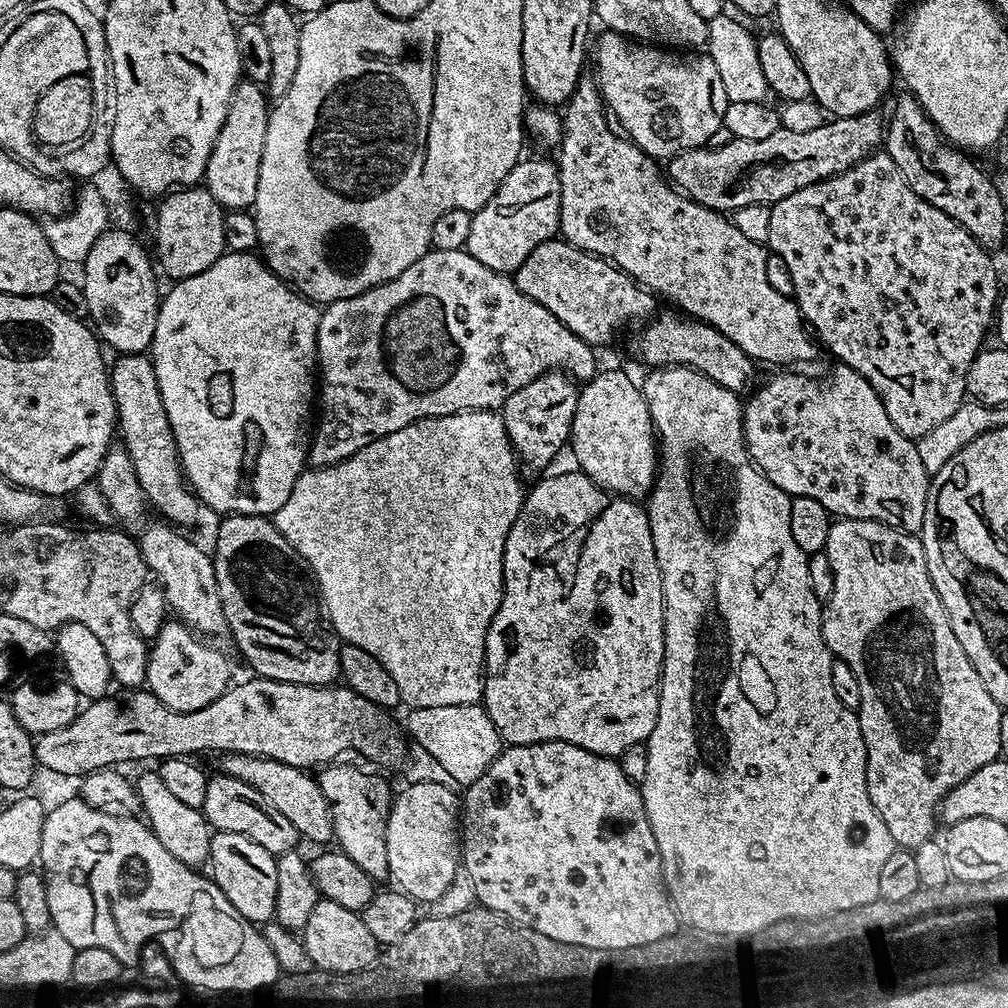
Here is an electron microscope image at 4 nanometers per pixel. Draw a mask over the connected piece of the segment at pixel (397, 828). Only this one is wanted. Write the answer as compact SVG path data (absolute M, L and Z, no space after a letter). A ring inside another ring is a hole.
M435 782L408 784L395 793L386 822L386 858L388 875L399 891L417 902L430 902L450 886L457 868L462 864L462 804L457 793Z

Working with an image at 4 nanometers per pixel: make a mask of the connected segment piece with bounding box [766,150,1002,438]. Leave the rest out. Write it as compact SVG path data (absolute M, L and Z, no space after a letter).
M877 150L850 170L806 186L790 194L790 198L782 198L777 204L771 205L770 234L766 244L773 253L776 251L780 255L780 260L792 279L791 295L811 331L820 335L821 342L837 356L835 359L839 363L849 364L855 372L862 374L862 378L866 378L866 382L870 382L870 386L874 386L882 406L886 406L890 422L894 422L894 426L902 435L915 438L930 434L934 426L946 422L946 418L950 418L950 414L954 414L954 410L958 410L958 406L964 403L968 391L968 371L974 358L985 347L984 335L987 334L988 328L990 332L993 327L1002 285L996 281L996 268L988 257L991 256L989 249L983 248L967 230L958 226L958 222L954 222L950 214L942 214L938 206L930 206L930 202L914 194L906 178L902 178L902 170L894 166L894 158L890 158L887 151Z

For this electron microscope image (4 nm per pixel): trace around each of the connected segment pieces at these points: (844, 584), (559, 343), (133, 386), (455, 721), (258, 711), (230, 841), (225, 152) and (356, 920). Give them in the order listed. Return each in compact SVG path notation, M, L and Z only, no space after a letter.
M837 519L830 530L830 538L826 549L828 564L832 567L832 597L826 600L822 608L820 629L824 645L833 657L850 666L854 670L854 678L858 678L858 686L862 689L862 702L858 709L862 738L866 742L866 786L870 794L870 802L874 802L874 810L886 822L886 830L890 830L893 845L904 850L914 850L922 842L933 839L932 832L938 825L940 803L974 770L982 770L991 760L1001 755L1000 751L1000 713L1002 706L986 690L982 678L978 678L978 670L970 662L966 650L962 650L962 642L958 642L958 634L950 626L950 618L938 598L938 590L934 590L934 582L930 582L930 574L926 566L924 542L919 535L899 532L877 520Z
M464 248L456 250L429 250L418 262L406 266L402 274L393 280L374 286L354 298L342 298L327 305L320 313L318 322L318 338L316 339L316 359L318 361L318 419L310 436L307 463L314 468L325 468L331 464L342 462L353 456L362 446L382 438L386 434L394 434L394 430L402 430L402 426L410 426L419 420L431 416L449 416L455 412L469 410L500 410L503 409L506 398L514 394L514 390L522 390L534 378L553 370L559 370L572 377L577 382L587 382L596 375L598 365L593 345L578 338L546 306L526 298L522 290L518 290L515 279L503 272L490 270L490 266L482 266L478 258L474 258Z
M125 352L115 357L116 361L111 361L110 364L110 383L112 385L112 397L116 403L116 422L118 425L118 436L122 439L122 447L130 454L130 462L134 462L134 474L138 478L138 486L142 486L144 491L144 499L149 505L152 504L161 512L163 519L172 526L184 526L180 524L192 524L199 518L200 512L202 513L202 505L196 498L195 492L188 487L188 481L184 479L184 468L180 465L180 455L178 454L178 446L174 442L174 430L170 426L170 418L166 418L166 406L162 406L162 390L158 390L158 378L156 377L156 371L152 365L151 355L143 352Z
M483 703L462 706L422 706L407 713L406 732L412 744L426 750L462 786L478 782L502 751L500 732Z
M251 678L241 684L233 683L210 706L193 712L175 712L166 707L154 693L147 690L120 690L117 696L105 694L85 703L80 712L62 730L52 730L35 737L36 762L41 769L56 776L83 778L99 768L124 766L131 760L159 762L169 756L195 757L195 752L237 752L251 756L269 756L271 760L286 762L286 766L316 770L339 761L343 752L357 752L369 760L369 765L399 769L406 757L406 736L391 720L385 709L366 702L347 686L291 684L263 678Z
M213 831L210 842L211 879L226 894L230 906L242 914L252 924L263 926L275 917L276 895L278 894L278 870L276 869L276 857L267 852L258 842L250 842L242 834L230 834L229 832Z
M241 79L232 92L226 122L222 122L222 130L218 130L202 181L203 187L225 210L248 210L255 205L269 111L270 100L265 89L253 80Z
M317 899L314 910L302 930L302 939L306 954L310 954L313 965L319 971L361 972L378 960L378 945L374 934L366 930L364 918L360 912L351 912L338 902Z

